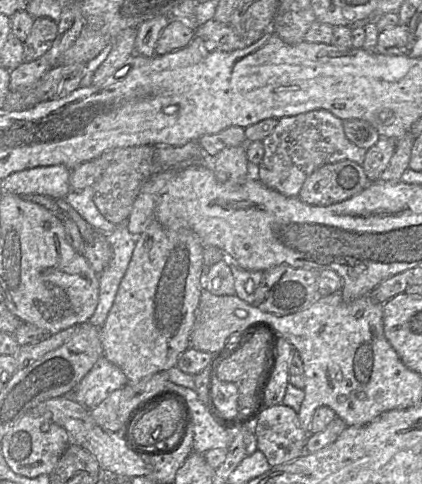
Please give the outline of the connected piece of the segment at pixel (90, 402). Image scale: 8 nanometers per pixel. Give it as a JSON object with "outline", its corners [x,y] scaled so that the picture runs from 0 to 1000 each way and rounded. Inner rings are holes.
{"outline":[[[239,736],[211,764],[211,769],[194,781],[187,793],[173,804],[166,816],[145,820],[168,820],[187,835],[218,847],[235,837],[256,816],[268,808],[291,800],[301,793],[301,781],[289,764]]]}

